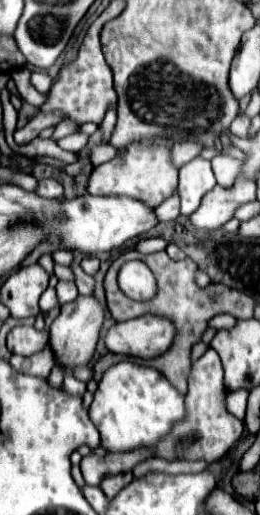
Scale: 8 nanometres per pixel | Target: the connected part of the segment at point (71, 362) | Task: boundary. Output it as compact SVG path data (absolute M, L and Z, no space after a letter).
M78 296L74 302L62 304L58 318L50 326L50 348L56 354L56 362L70 372L80 364L88 364L90 358L94 356L104 318L106 318L104 304L100 304L94 296Z

